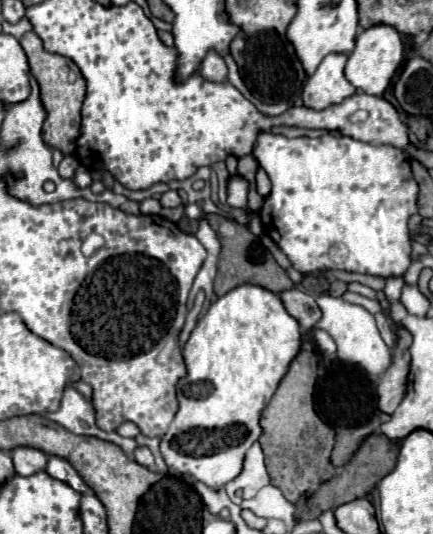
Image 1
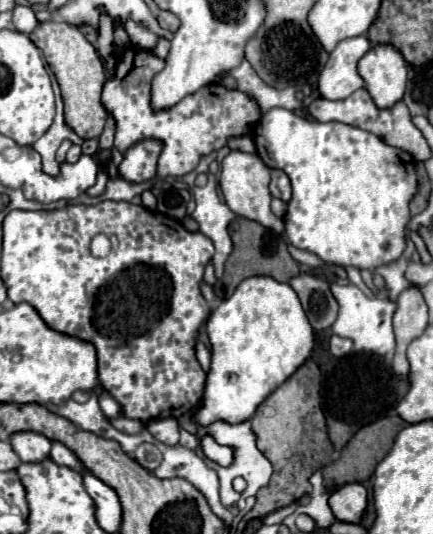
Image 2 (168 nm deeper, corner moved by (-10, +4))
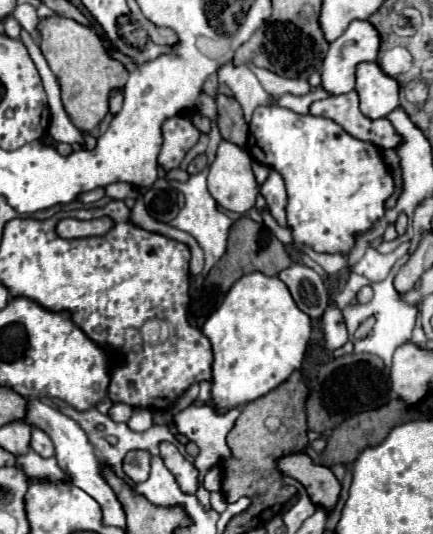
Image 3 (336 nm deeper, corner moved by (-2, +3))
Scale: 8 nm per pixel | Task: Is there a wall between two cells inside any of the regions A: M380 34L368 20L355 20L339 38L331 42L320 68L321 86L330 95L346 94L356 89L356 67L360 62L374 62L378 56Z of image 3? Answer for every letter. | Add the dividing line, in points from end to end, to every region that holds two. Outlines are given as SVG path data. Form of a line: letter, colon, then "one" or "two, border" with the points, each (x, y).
A: one

